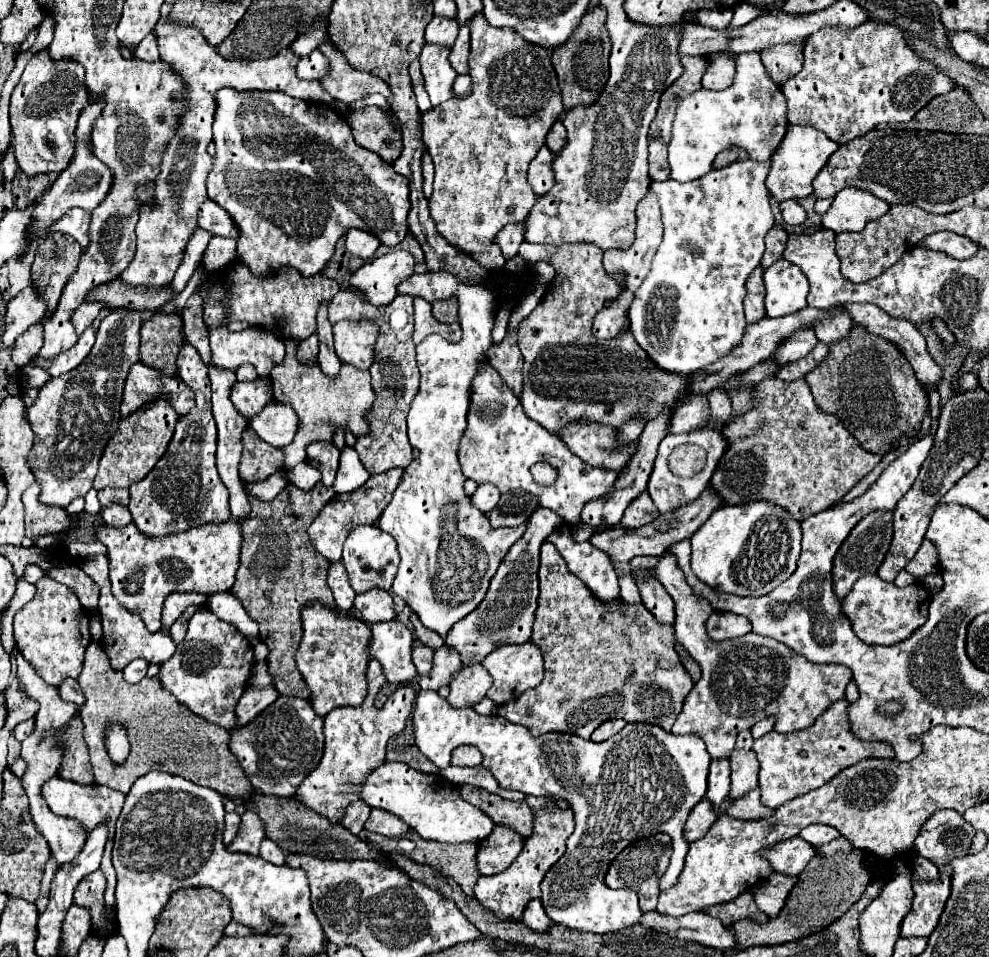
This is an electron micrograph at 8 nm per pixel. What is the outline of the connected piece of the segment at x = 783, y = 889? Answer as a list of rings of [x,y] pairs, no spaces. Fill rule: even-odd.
[[[774,872],[772,876],[766,878],[766,884],[762,884],[762,888],[758,888],[754,892],[758,908],[762,912],[766,912],[768,916],[778,916],[778,912],[784,906],[786,896],[794,884],[796,884],[796,876],[786,876],[786,874]]]

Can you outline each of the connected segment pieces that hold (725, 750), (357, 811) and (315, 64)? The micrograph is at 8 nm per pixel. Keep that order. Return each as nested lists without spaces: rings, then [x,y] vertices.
[[[672,554],[660,556],[654,576],[674,600],[676,640],[702,668],[702,678],[686,696],[684,708],[672,726],[674,734],[700,734],[712,758],[726,758],[734,750],[738,732],[752,728],[766,716],[776,716],[776,732],[794,732],[814,724],[830,704],[844,698],[844,690],[852,680],[850,668],[842,664],[814,664],[786,644],[754,632],[724,642],[710,640],[705,623],[714,608],[692,592]]]
[[[356,800],[354,804],[348,804],[346,806],[346,812],[344,812],[340,824],[344,828],[348,828],[352,834],[358,836],[362,832],[362,828],[364,828],[364,820],[368,818],[368,814],[370,814],[370,808],[366,808],[364,802]]]
[[[316,48],[300,60],[296,72],[298,72],[298,78],[304,78],[304,80],[322,80],[322,76],[330,72],[330,64],[326,56]]]

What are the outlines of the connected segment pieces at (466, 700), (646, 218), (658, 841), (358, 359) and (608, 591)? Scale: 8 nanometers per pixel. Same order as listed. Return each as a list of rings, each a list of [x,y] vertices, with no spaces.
[[[464,664],[450,680],[448,702],[454,708],[472,708],[486,696],[492,678],[482,664]]]
[[[652,190],[646,192],[646,196],[640,200],[638,208],[636,208],[636,218],[638,218],[638,226],[636,226],[636,240],[628,250],[608,250],[604,252],[604,268],[606,272],[616,272],[622,270],[626,274],[626,288],[630,292],[636,292],[638,286],[642,284],[642,280],[646,278],[646,274],[650,272],[650,262],[654,258],[654,252],[658,250],[658,244],[662,242],[662,220],[660,220],[660,208],[658,208],[658,200],[654,196]]]
[[[654,834],[652,838],[644,840],[644,844],[630,844],[608,866],[606,876],[604,876],[604,884],[608,888],[630,888],[630,890],[634,890],[640,898],[642,912],[654,910],[656,902],[658,902],[658,892],[660,892],[658,890],[658,880],[670,864],[670,854],[672,854],[670,842],[672,840],[670,840],[668,834]]]
[[[342,320],[337,323],[337,331],[334,334],[336,354],[340,360],[366,370],[372,366],[374,360],[376,338],[378,338],[376,322]]]
[[[566,524],[556,528],[548,536],[548,542],[556,546],[556,550],[566,560],[570,572],[576,574],[598,600],[606,604],[620,600],[618,578],[610,556],[594,548],[590,542],[576,542]]]

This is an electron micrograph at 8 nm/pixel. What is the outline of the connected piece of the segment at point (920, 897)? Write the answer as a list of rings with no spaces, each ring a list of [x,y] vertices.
[[[944,870],[938,880],[914,880],[912,910],[902,922],[900,936],[930,936],[950,896],[950,874]]]

